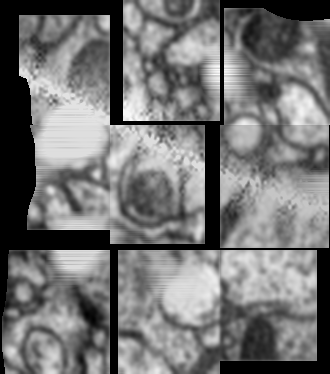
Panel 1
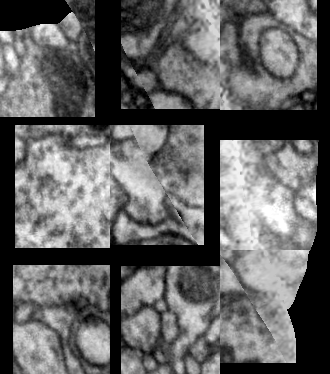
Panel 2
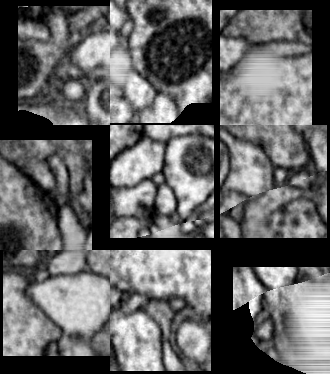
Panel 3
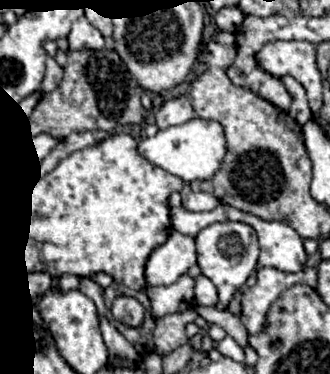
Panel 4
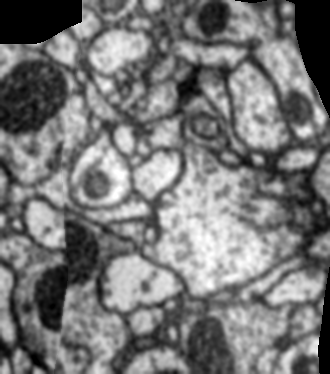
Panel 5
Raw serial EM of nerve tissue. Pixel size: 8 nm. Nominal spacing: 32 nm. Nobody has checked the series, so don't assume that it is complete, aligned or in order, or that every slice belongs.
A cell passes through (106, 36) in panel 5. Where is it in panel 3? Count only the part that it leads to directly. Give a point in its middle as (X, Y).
(109, 48)

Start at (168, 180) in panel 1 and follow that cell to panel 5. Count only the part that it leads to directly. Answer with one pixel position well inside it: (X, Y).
(100, 177)

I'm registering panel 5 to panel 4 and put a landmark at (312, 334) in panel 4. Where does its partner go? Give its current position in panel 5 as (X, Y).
(19, 137)

